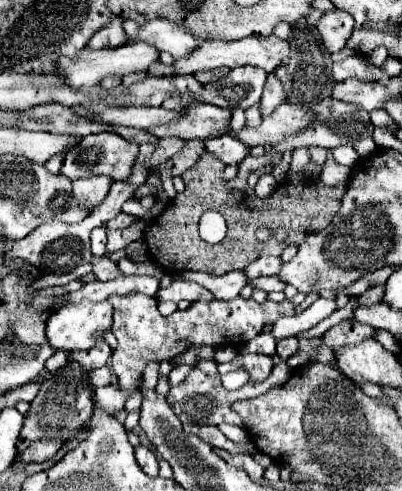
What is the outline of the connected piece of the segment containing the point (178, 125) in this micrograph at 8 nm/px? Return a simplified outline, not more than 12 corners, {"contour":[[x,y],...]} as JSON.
{"contour":[[192,105],[172,125],[146,129],[154,137],[204,139],[230,121],[230,109]]}

